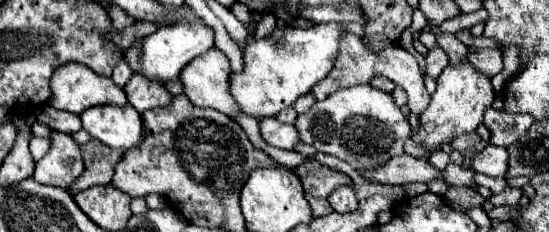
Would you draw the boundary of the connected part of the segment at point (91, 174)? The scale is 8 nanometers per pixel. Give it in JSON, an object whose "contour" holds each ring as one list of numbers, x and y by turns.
{"contour":[[90,140,88,144,80,146,82,160,84,160,84,172,82,176,68,188,68,192,74,196,90,186,98,184,110,184,114,166,122,158,120,150,110,150,108,146,102,146,98,140]]}

